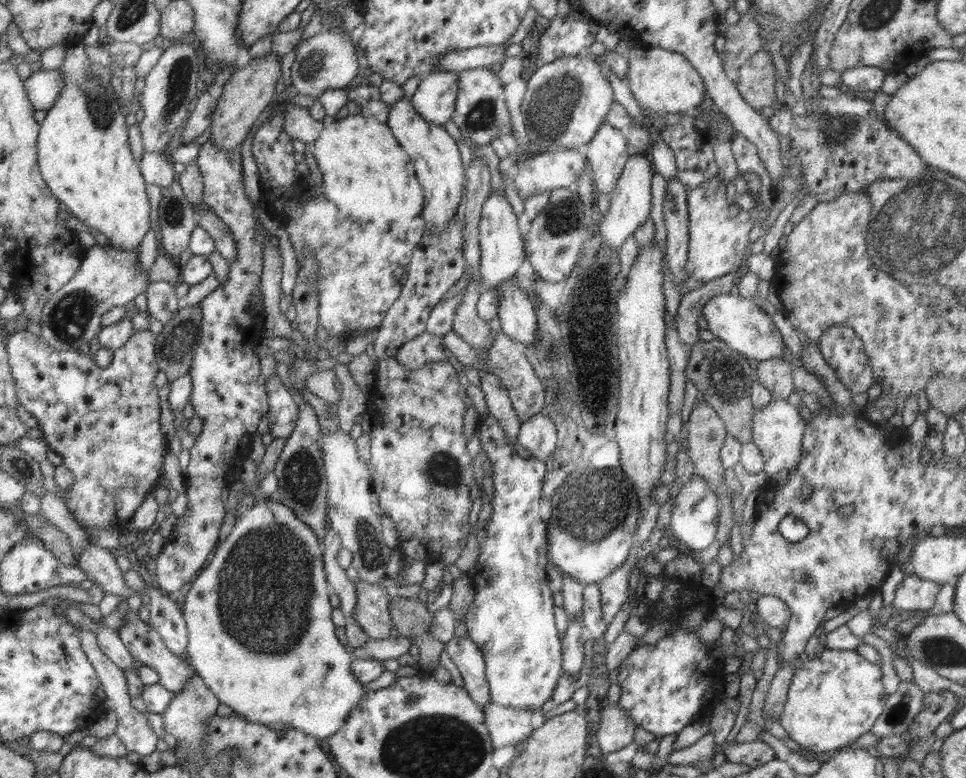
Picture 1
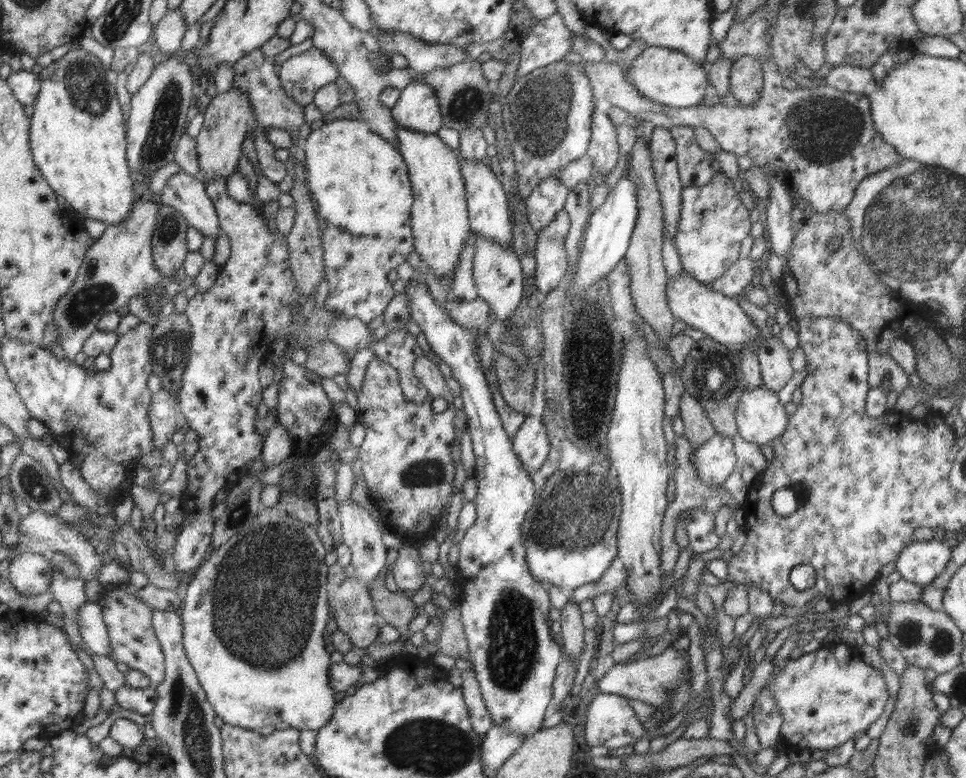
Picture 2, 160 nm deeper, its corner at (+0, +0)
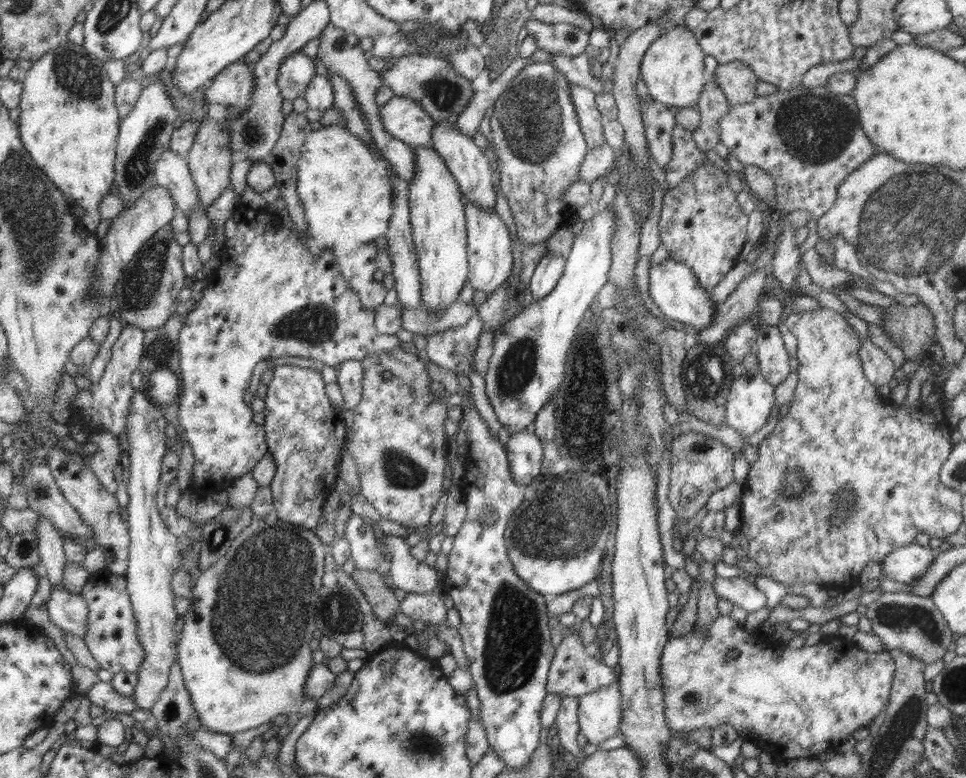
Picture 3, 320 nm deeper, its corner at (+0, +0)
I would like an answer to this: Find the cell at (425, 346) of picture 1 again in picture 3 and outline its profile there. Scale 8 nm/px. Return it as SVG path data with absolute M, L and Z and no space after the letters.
M237 204L235 206L235 210L232 213L231 217L228 218L228 220L224 224L224 234L225 234L225 245L221 248L220 251L220 260L221 260L221 266L216 269L214 272L213 276L211 276L209 279L207 279L206 283L207 286L205 287L205 290L202 294L202 298L196 298L196 304L194 306L194 309L192 312L188 314L188 316L185 318L185 324L182 330L180 330L180 344L179 344L179 349L180 349L180 355L181 355L181 380L180 380L180 391L178 394L178 399L176 400L178 402L178 418L180 422L180 426L184 429L184 439L190 444L190 447L193 452L194 456L194 464L193 464L193 469L194 469L194 488L200 488L200 486L208 486L208 490L216 490L216 488L223 482L234 482L237 478L240 478L241 476L244 476L248 474L248 472L251 472L253 469L253 466L256 466L258 464L258 461L267 454L267 448L268 446L266 445L266 433L264 433L264 426L260 426L255 424L254 420L252 419L253 417L253 412L250 410L249 406L246 405L246 402L244 401L244 393L246 392L246 389L249 387L250 384L250 379L252 378L253 375L253 370L255 366L263 361L263 360L272 360L272 359L278 359L279 357L288 357L288 356L294 356L298 358L310 358L313 359L316 362L319 362L323 366L327 365L330 367L334 367L337 364L343 364L344 362L347 362L348 360L354 360L354 361L362 361L366 356L370 354L380 354L380 352L388 352L388 350L394 350L395 348L403 348L404 344L400 340L396 338L395 335L388 335L388 334L380 334L378 330L374 327L374 322L375 322L375 312L372 312L372 310L366 310L364 309L364 306L360 304L360 300L350 288L348 288L348 285L346 284L346 281L343 279L343 276L341 275L339 266L337 265L337 262L335 261L334 255L332 254L331 251L325 251L323 250L319 255L313 255L310 253L308 250L308 245L304 246L303 242L297 237L297 234L294 230L294 228L288 229L285 228L282 225L281 219L278 217L277 214L272 214L269 212L267 209L264 208L259 208L259 209L252 209L252 206L248 206L245 204Z

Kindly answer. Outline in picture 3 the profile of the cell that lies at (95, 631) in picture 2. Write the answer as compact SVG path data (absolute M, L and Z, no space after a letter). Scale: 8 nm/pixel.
M54 585L45 608L56 626L83 638L87 628L88 605L81 594L72 594L64 587Z

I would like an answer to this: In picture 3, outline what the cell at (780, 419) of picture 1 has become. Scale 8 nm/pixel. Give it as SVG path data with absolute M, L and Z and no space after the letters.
M748 354L744 360L732 360L732 386L728 392L725 418L729 428L734 428L743 437L750 437L760 431L770 418L770 412L775 406L774 387L764 380L758 368L755 354Z

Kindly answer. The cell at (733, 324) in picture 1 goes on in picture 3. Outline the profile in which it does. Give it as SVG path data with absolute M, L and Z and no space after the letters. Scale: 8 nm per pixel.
M668 259L652 265L649 268L649 288L654 304L671 322L678 326L690 325L696 331L712 326L718 303L712 300L710 291L699 285L696 275L685 264Z

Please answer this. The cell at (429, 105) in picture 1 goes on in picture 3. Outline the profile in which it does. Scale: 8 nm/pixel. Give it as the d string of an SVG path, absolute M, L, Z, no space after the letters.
M394 96L380 107L384 130L411 147L428 147L436 121L410 98Z

